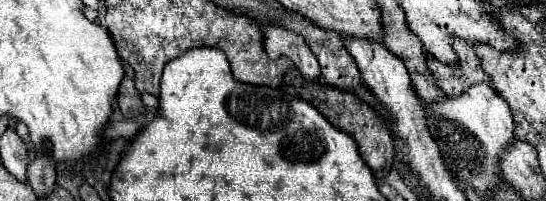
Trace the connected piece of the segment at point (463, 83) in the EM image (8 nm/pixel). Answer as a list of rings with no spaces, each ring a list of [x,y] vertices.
[[[453,38],[451,46],[457,54],[457,62],[453,66],[445,66],[441,62],[437,62],[437,58],[433,58],[431,54],[427,54],[427,62],[429,68],[437,74],[437,84],[439,88],[449,94],[449,96],[459,96],[463,94],[469,86],[477,84],[477,82],[487,82],[491,84],[489,76],[481,70],[479,58],[473,52],[473,48],[461,40],[461,38]]]

